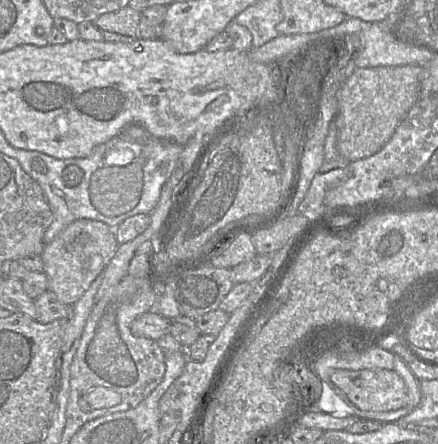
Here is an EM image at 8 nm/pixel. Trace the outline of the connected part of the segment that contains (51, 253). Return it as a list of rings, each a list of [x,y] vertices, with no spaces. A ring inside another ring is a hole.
[[[79,219],[72,222],[53,241],[45,244],[40,255],[43,273],[48,280],[48,290],[53,292],[61,303],[73,306],[105,270],[118,246],[115,228],[97,220]]]

